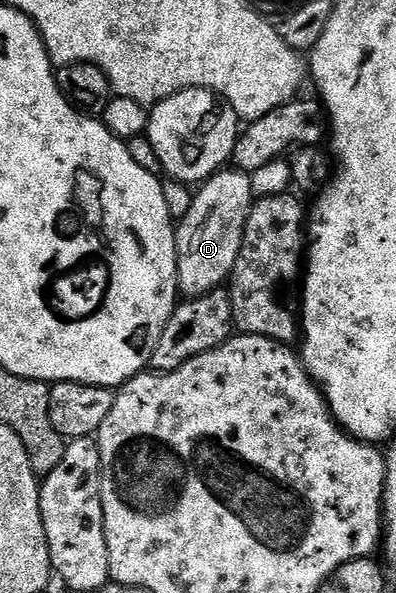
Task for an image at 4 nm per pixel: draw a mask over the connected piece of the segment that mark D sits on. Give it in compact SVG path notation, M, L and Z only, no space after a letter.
M225 166L199 185L190 210L176 224L176 287L181 297L205 296L227 285L242 250L244 227L254 203L252 180L249 173Z

